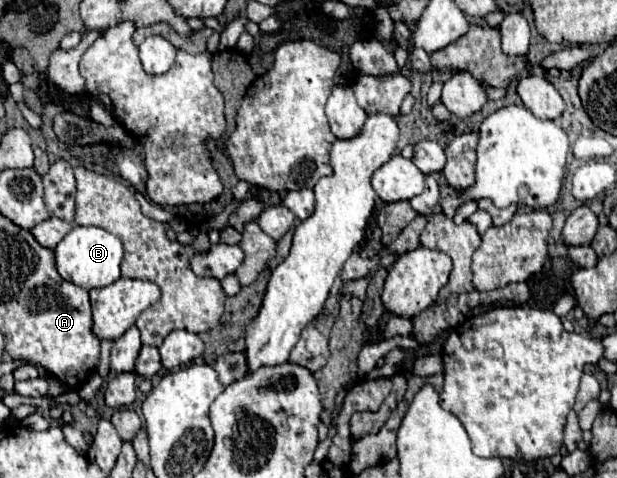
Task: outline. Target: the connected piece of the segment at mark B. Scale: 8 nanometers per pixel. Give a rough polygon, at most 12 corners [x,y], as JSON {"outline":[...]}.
{"outline":[[73,227],[55,247],[57,271],[83,289],[121,277],[123,243]]}

